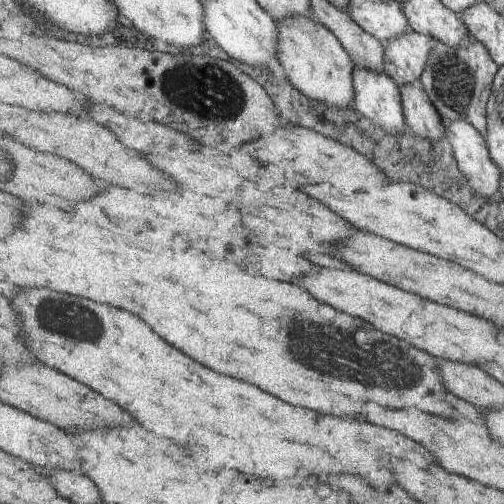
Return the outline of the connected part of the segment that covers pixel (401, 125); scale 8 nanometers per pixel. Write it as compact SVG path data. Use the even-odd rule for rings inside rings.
M354 66L355 110L381 126L389 136L406 130L398 86L383 71Z

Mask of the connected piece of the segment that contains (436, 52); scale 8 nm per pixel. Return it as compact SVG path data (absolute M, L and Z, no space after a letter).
M466 35L457 48L437 41L421 70L419 82L443 120L465 120L484 137L488 124L487 102L497 65L485 46L471 35Z

